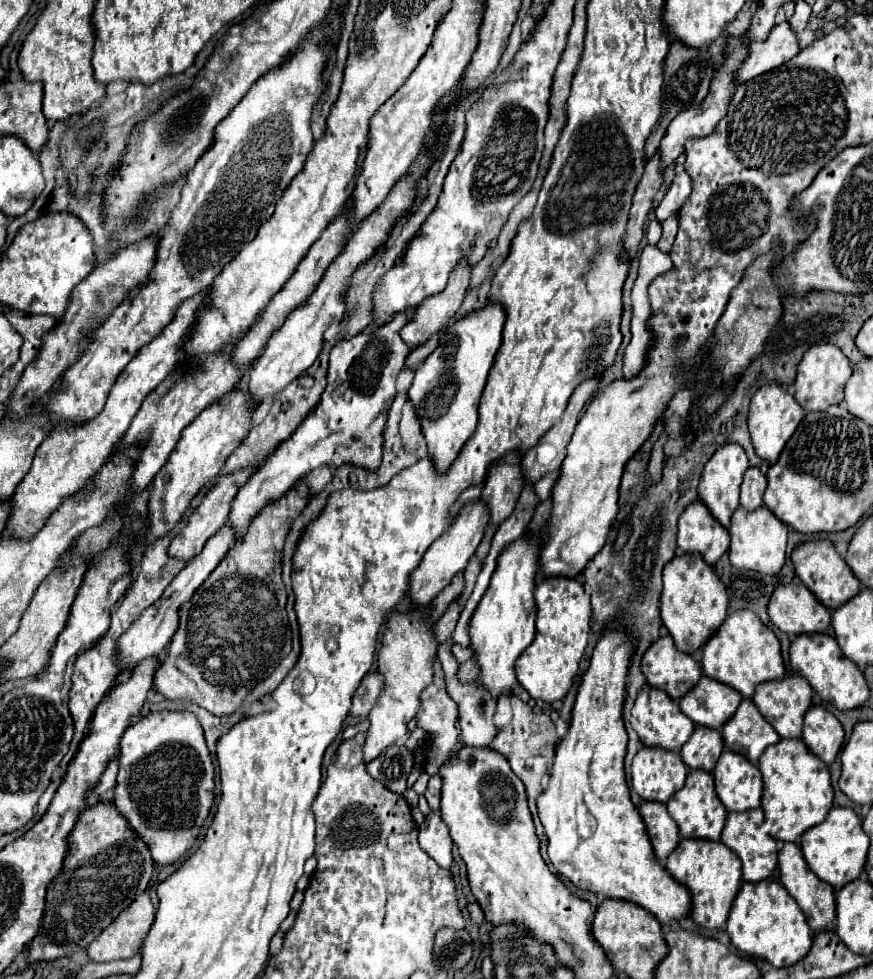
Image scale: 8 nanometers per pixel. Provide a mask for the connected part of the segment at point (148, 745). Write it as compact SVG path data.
M162 711L142 717L138 723L128 727L126 733L122 735L118 761L120 761L120 771L118 771L118 783L114 787L116 809L120 811L120 815L124 815L124 819L136 831L136 835L144 839L144 843L148 843L154 865L166 867L176 863L196 843L196 837L200 835L200 829L208 819L216 797L214 765L212 765L210 751L206 747L202 727L196 721L196 715L186 711L176 711L176 713Z

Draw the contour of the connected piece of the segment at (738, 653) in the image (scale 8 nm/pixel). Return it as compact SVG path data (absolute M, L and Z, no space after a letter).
M734 611L724 619L722 627L702 647L702 669L706 677L734 687L742 697L752 697L758 683L784 679L786 673L780 641L752 611Z

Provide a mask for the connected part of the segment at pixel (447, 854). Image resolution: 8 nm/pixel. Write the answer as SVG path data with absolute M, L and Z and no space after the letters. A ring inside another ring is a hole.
M430 811L426 821L420 825L418 835L420 847L440 865L450 869L452 863L452 839L448 835L448 827L440 819L440 811Z

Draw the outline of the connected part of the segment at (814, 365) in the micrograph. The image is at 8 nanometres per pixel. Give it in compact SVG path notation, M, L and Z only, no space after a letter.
M818 343L810 347L802 361L798 363L798 375L794 381L794 397L806 411L824 411L830 405L836 405L844 397L844 383L852 375L852 365L848 357L830 343Z

